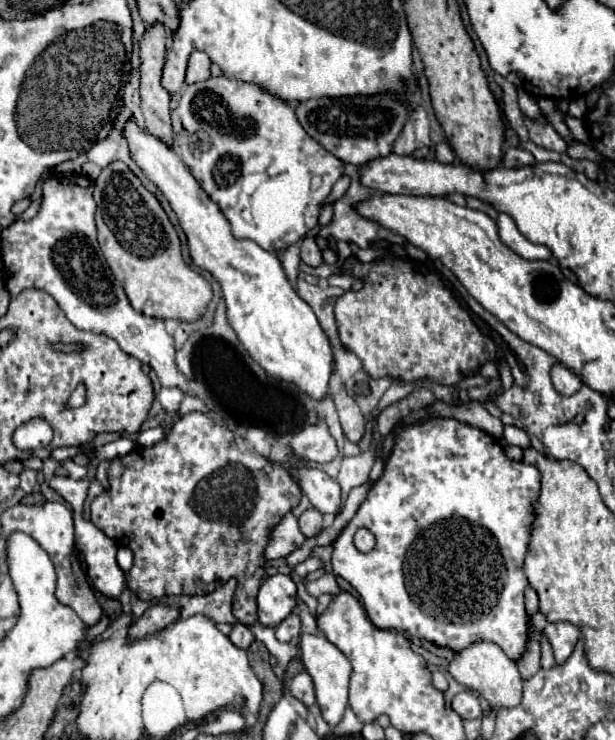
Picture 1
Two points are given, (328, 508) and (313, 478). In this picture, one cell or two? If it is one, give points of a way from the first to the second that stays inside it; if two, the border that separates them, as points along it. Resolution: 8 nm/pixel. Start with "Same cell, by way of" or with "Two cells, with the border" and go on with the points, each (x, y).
Same cell, by way of (326, 504), (321, 486)

